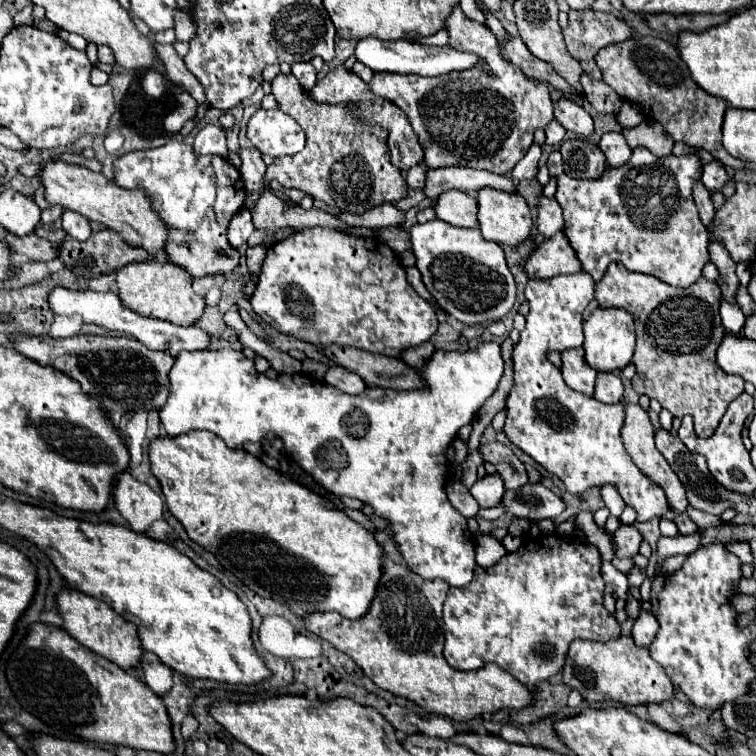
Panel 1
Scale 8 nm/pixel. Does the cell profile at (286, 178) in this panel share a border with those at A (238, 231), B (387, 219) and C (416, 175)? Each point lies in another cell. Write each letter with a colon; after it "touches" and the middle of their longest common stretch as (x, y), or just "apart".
A: apart
B: touches (365, 211)
C: touches (405, 181)

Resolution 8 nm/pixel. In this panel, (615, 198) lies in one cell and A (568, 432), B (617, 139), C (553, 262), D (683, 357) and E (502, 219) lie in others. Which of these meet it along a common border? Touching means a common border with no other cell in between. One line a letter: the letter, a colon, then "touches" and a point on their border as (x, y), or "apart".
A: touches (589, 275)
B: touches (624, 163)
C: touches (573, 250)
D: touches (646, 273)
E: apart

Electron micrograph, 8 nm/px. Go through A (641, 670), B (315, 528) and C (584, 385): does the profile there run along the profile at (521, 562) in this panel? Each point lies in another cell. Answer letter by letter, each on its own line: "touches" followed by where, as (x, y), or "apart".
A: touches (585, 639)
B: apart
C: apart

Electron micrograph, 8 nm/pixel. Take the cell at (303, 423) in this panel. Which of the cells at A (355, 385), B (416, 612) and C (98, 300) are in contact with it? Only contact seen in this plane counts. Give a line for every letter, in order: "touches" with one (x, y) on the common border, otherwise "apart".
A: touches (344, 392)
B: touches (424, 577)
C: touches (190, 350)

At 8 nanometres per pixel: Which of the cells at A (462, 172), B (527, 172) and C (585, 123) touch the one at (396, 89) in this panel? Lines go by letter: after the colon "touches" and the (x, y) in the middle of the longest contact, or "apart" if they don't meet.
A: touches (469, 167)
B: touches (521, 158)
C: touches (553, 111)

